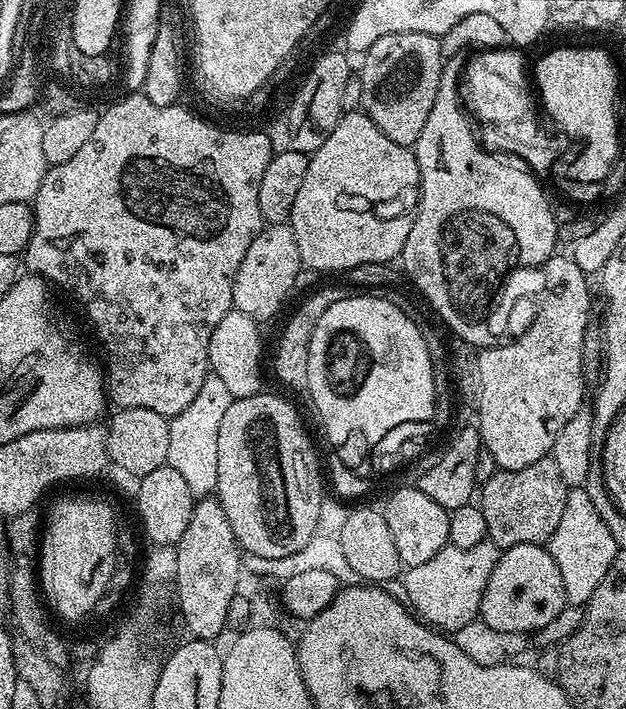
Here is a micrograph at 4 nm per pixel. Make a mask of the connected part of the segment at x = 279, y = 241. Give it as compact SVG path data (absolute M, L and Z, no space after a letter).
M269 224L261 228L254 242L250 242L250 250L246 250L242 266L238 266L232 291L233 309L257 322L265 322L264 320L270 319L271 316L278 315L300 272L302 273L302 265L298 254L298 242L291 227L288 224Z

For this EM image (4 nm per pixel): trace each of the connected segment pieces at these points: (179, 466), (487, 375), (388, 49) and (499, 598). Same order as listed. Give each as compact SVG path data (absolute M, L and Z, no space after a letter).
M209 374L204 379L202 390L186 410L169 419L169 456L167 467L178 470L182 478L186 478L186 486L190 486L193 497L208 498L216 491L218 482L218 426L222 422L222 414L230 410L234 397L222 383L222 378Z
M554 254L542 265L545 274L545 288L542 303L539 305L536 317L532 325L521 336L509 339L506 343L497 343L491 348L483 349L478 356L478 369L481 375L480 398L478 409L478 427L480 430L480 439L482 441L483 451L494 454L494 462L497 469L500 470L522 470L522 466L530 466L530 462L538 462L538 458L549 455L566 422L574 418L576 412L581 411L580 402L584 398L584 339L588 336L588 319L592 316L592 292L588 289L589 273L580 269L578 262L572 260L571 255Z
M421 32L386 34L386 38L378 38L378 42L368 48L363 64L358 68L358 78L362 82L360 108L374 122L374 126L378 126L378 130L390 138L390 142L398 142L398 146L403 148L412 148L418 142L418 134L422 134L422 126L426 126L426 118L438 94L438 82L442 78L445 59L439 39Z
M523 544L501 551L500 560L494 566L490 582L486 582L486 590L482 594L479 619L484 620L487 626L493 627L494 630L533 634L557 618L565 605L562 574L552 560L549 549L538 544Z

